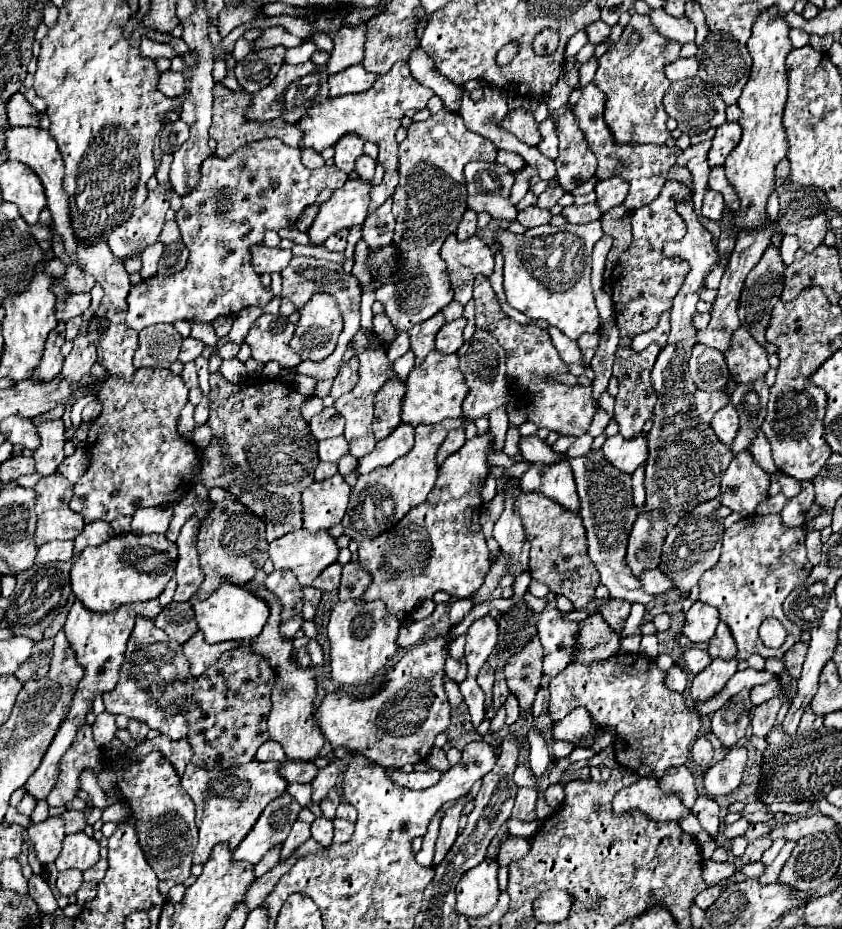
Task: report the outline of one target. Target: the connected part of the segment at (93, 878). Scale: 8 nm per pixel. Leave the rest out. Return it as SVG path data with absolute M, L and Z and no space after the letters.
M100 858L96 865L82 873L84 881L99 883L105 876L107 868L107 859Z

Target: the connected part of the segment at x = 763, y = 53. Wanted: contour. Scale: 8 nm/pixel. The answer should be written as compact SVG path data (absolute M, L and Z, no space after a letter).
M777 7L763 11L753 23L753 35L747 41L749 53L753 57L751 77L739 97L739 109L743 111L739 123L743 127L743 137L739 145L731 151L725 161L725 175L735 187L741 201L741 211L735 215L735 225L739 231L757 229L765 221L767 197L775 185L775 165L785 157L789 143L783 129L783 107L787 101L787 67L785 59L793 49L789 39L789 27L785 17L779 15Z

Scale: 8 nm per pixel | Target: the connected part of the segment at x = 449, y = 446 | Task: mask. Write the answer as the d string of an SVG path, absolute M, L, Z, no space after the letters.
M463 427L451 431L451 433L447 435L445 443L441 445L439 453L437 453L437 463L441 465L449 455L453 455L455 451L459 451L459 449L465 445L465 441L467 441L467 439L465 439L465 429L463 429Z

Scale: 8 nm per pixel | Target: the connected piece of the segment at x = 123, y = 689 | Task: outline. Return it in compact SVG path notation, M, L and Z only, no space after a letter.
M139 619L127 643L125 663L121 667L121 679L111 693L103 695L103 703L111 715L127 715L145 721L151 729L169 735L169 739L185 739L185 707L193 693L193 675L187 657L183 655L183 645L171 641L165 631L157 629L153 621Z

